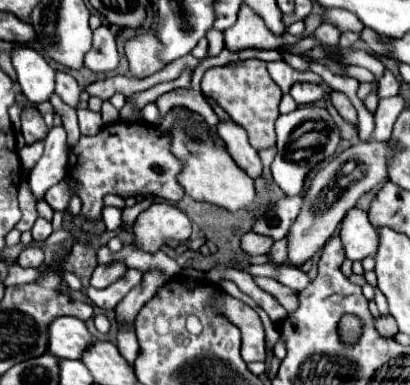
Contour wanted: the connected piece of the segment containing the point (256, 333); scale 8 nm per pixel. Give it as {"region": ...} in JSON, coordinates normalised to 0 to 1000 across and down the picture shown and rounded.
{"region":[[[539,753],[539,774],[524,784],[534,795],[534,810],[588,857],[593,894],[588,894],[588,925],[598,940],[644,938],[651,919],[646,904],[646,862],[637,826],[627,810],[607,795],[598,795],[588,779],[559,769]]]}

